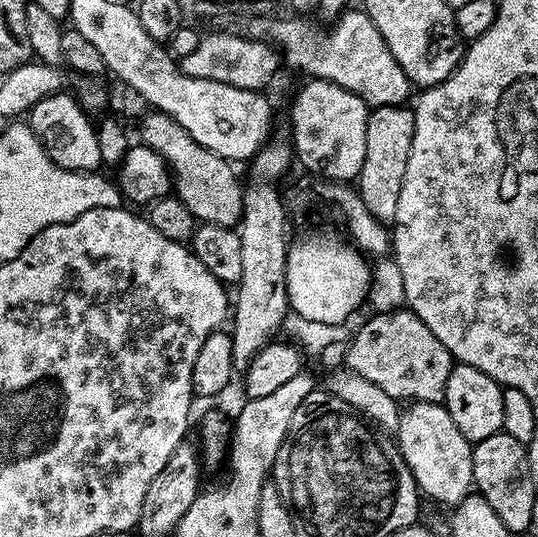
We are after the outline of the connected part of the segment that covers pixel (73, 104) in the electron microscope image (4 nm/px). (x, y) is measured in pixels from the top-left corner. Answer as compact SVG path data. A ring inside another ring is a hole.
M61 91L49 98L41 98L41 102L31 107L29 126L54 164L74 172L94 172L102 165L96 125L78 99L67 95L66 91Z

